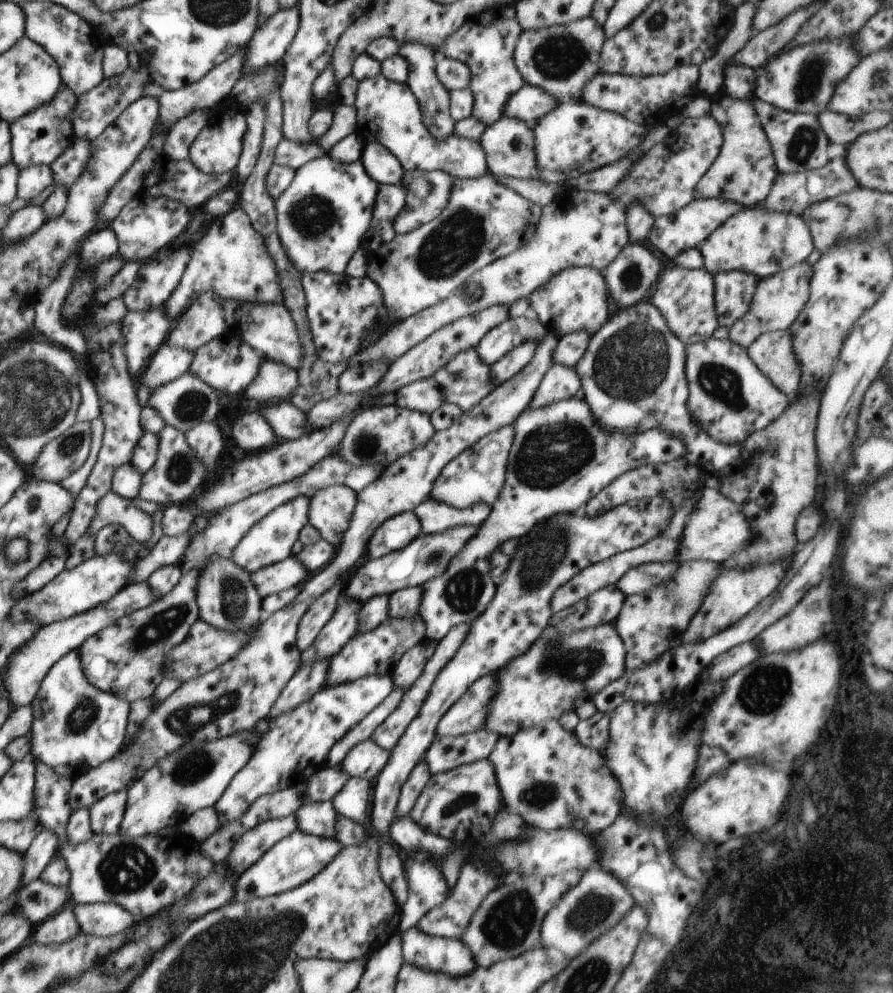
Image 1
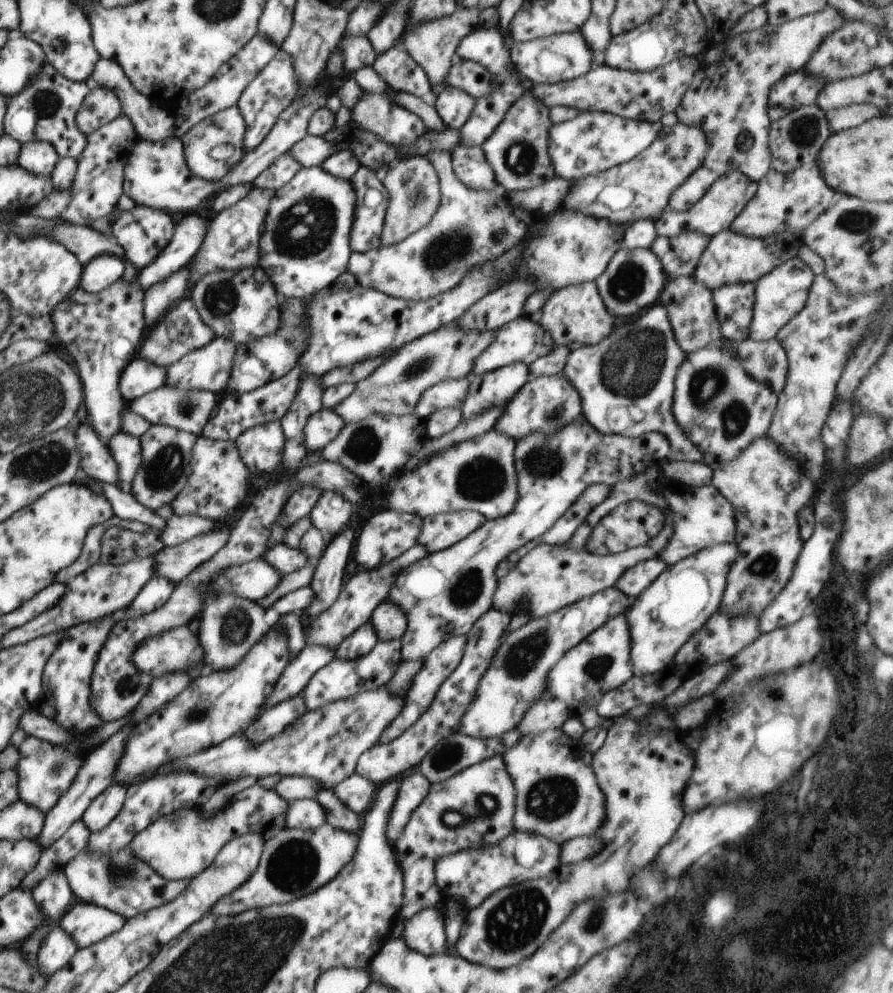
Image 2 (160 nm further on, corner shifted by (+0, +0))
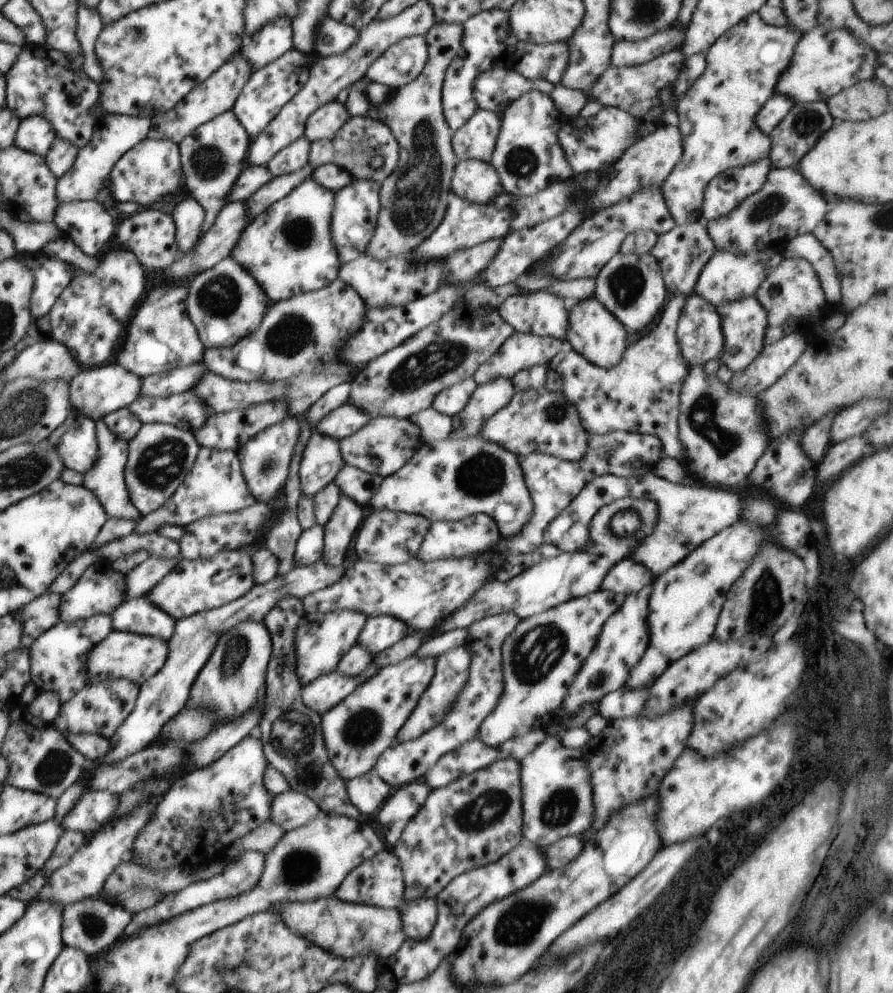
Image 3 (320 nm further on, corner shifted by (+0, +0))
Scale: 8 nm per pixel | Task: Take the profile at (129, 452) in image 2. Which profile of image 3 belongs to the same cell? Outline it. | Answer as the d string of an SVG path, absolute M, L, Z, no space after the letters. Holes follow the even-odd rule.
M98 419L95 422L98 454L95 460L95 466L90 467L83 474L84 488L94 493L94 496L100 501L104 512L108 518L125 518L137 522L141 519L141 512L134 506L128 487L125 483L125 468L127 458L129 455L129 441L119 439L110 429L106 426L103 419Z

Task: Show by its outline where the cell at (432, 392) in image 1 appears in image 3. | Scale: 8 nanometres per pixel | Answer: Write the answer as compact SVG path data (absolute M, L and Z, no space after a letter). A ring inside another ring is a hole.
M473 378L463 380L457 385L439 392L431 406L438 412L453 417L469 403L477 386L478 384Z

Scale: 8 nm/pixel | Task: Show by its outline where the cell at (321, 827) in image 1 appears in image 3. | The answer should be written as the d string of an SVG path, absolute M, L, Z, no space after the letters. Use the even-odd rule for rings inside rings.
M290 788L276 798L272 796L269 820L286 832L308 824L320 811L319 806L307 794L300 794Z

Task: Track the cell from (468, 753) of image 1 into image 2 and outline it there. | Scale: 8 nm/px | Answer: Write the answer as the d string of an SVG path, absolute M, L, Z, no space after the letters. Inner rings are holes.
M506 732L506 736L492 736L492 738L473 738L466 736L464 734L455 733L446 736L444 740L440 740L439 744L434 744L434 748L422 758L422 762L418 764L417 770L426 776L426 779L432 784L434 782L442 782L442 780L448 780L458 774L462 770L469 768L472 764L477 764L487 760L488 758L493 758L504 754L506 750L512 748L512 744L520 742L522 734L520 732Z

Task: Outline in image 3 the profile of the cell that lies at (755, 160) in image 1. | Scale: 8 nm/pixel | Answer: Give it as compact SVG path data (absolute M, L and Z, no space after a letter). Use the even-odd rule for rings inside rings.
M759 12L749 14L736 26L720 36L718 42L704 53L707 65L704 73L680 99L677 115L680 119L683 136L683 153L672 172L663 182L663 195L676 225L684 226L703 220L703 198L708 183L725 170L732 167L749 165L769 158L771 142L769 135L763 133L755 123L756 113L772 97L779 76L788 68L794 54L794 47L803 32L788 27L777 27L764 20Z

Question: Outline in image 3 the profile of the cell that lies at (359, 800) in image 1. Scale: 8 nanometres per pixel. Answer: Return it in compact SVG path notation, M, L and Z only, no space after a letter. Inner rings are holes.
M372 769L368 774L347 781L350 802L366 816L376 810L392 795L394 789Z

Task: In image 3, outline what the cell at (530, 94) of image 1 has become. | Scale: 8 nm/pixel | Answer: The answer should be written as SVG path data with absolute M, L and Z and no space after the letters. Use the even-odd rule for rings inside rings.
M678 48L639 65L625 67L612 65L602 76L599 76L599 80L585 94L589 97L589 101L597 100L606 108L621 108L635 118L642 118L644 112L647 113L652 106L661 103L658 98L661 88L667 87L668 84L673 88L685 58Z

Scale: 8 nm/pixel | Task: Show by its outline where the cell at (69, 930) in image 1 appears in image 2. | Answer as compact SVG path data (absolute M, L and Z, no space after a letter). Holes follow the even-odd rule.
M54 928L50 932L50 936L42 942L42 948L38 952L38 962L40 962L42 974L52 976L56 970L66 966L76 952L78 952L78 948L76 948L74 940L70 940L70 936L62 928Z

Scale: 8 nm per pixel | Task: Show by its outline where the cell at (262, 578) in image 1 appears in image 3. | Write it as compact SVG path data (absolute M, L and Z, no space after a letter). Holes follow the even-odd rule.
M244 550L222 551L211 559L180 559L164 579L147 593L148 600L176 620L235 601L254 587L254 563Z

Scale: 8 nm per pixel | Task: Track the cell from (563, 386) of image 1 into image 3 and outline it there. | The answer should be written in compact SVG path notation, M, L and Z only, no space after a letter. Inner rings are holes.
M552 382L537 389L516 391L510 402L484 423L480 436L509 450L519 459L541 452L574 462L582 460L588 448L588 434L584 432L576 407Z

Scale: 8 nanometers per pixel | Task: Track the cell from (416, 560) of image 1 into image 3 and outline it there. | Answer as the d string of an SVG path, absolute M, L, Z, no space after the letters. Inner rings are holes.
M337 610L325 613L317 618L301 617L301 623L295 632L296 674L304 687L322 675L336 671L340 659L357 644L357 638L368 620L358 611Z

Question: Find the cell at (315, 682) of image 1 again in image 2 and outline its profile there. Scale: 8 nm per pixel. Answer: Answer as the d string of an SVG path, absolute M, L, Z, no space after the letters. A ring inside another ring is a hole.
M296 694L288 700L272 706L264 716L260 716L256 722L252 722L250 728L244 732L244 736L248 740L252 740L254 744L262 744L262 740L276 736L284 726L292 724L292 720L296 720L307 711L304 694ZM252 728L254 728L254 732L252 732Z

